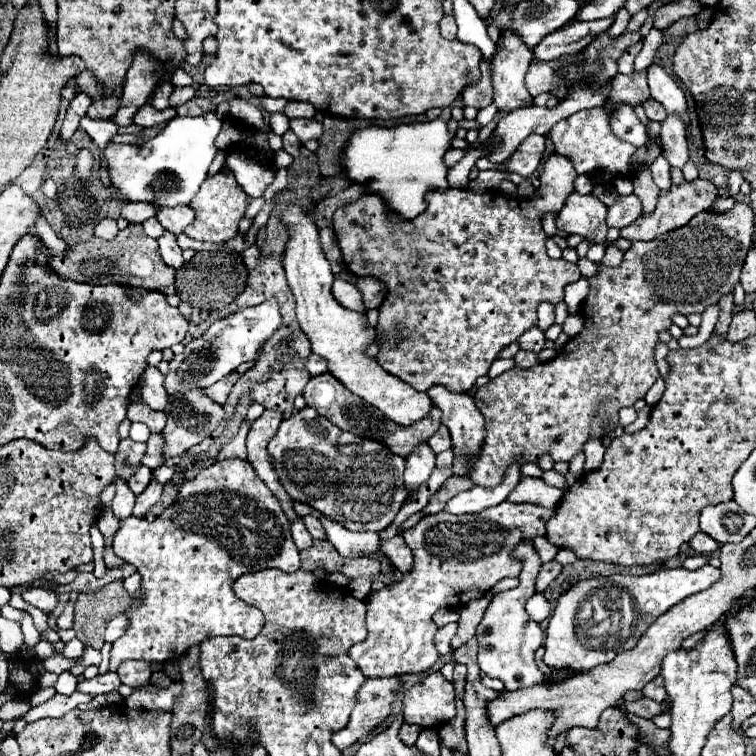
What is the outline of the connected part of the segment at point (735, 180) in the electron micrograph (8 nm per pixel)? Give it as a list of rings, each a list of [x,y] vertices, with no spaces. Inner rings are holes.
[[[731,170],[731,178],[729,178],[729,190],[725,196],[737,196],[739,194],[739,188],[741,184],[745,182],[743,178],[743,172],[741,170]]]

